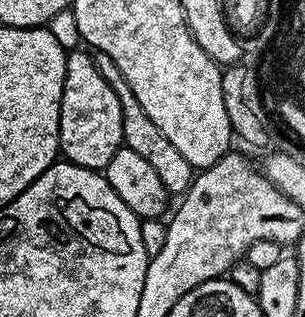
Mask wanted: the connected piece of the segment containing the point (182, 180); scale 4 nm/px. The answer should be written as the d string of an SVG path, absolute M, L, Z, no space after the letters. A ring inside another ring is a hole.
M95 52L93 58L100 75L104 75L104 79L108 79L108 87L112 87L112 91L116 91L116 99L120 99L122 122L124 123L122 139L125 148L136 151L136 155L148 159L148 163L152 163L152 167L156 167L156 171L160 175L160 183L164 183L167 194L185 194L190 187L190 182L196 176L195 169L188 163L188 159L184 159L184 155L180 155L180 151L176 151L176 147L172 147L172 143L168 143L168 139L164 139L164 135L160 135L160 127L156 127L156 123L152 123L152 119L148 119L148 115L144 115L144 107L140 107L140 103L136 103L136 95L132 95L132 87L128 87L128 83L120 75L120 67L116 67L116 63L112 63L112 59L108 59L108 55L103 53Z

